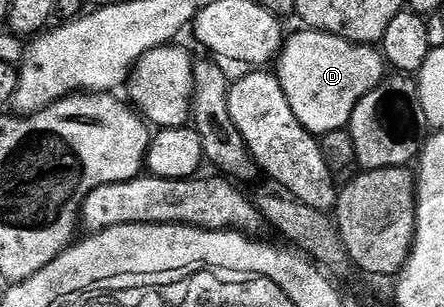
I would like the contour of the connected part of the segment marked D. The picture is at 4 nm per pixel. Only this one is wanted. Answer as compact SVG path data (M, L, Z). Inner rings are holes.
M303 27L300 30L300 33L295 33L292 37L290 34L284 40L273 72L279 79L285 99L289 99L289 107L293 107L293 115L297 115L297 123L301 123L305 131L321 138L329 131L347 129L350 126L357 103L361 103L361 99L365 99L369 91L373 91L382 83L388 76L389 66L376 46L358 45L349 39L341 39L337 35L329 35L316 29Z

